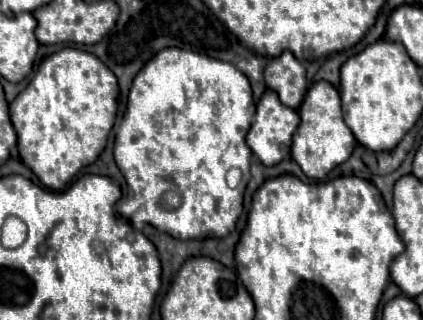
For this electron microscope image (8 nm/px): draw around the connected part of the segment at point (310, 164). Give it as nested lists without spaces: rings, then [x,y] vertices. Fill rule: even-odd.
[[[328,81],[314,83],[304,95],[298,115],[300,115],[300,125],[292,137],[292,159],[302,167],[302,171],[308,177],[324,179],[332,171],[332,167],[344,163],[350,157],[356,145],[352,131],[348,131],[348,125],[342,119],[340,95],[336,87],[330,85]]]

